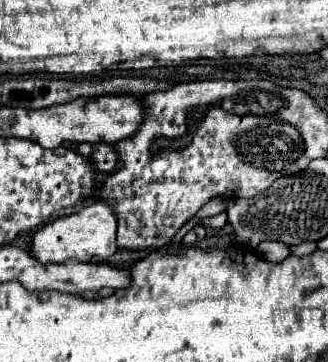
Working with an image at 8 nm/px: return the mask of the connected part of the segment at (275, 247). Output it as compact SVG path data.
M265 242L265 244L261 244L259 248L257 248L257 252L265 258L265 260L269 260L269 262L283 262L283 260L287 260L289 256L291 256L291 250L285 246L285 244L279 244L279 242Z

